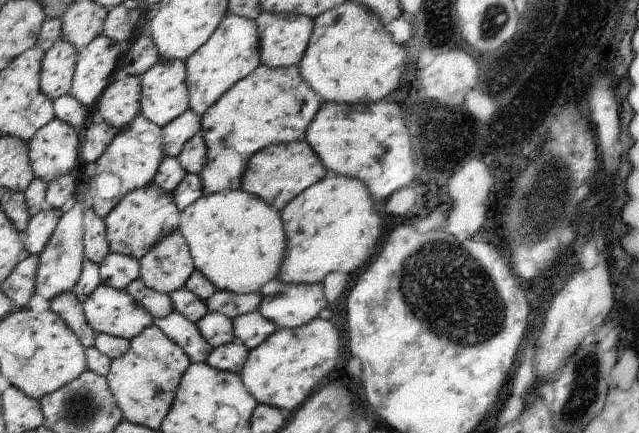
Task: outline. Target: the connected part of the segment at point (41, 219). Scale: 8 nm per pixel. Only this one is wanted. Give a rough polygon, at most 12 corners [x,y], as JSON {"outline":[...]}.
{"outline":[[62,209],[31,217],[24,238],[27,251],[39,256],[57,230]]}

